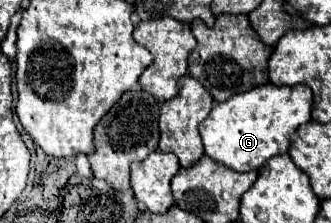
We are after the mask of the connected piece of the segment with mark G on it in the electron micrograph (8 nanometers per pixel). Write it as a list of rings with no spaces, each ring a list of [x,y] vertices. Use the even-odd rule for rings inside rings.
[[[272,83],[238,93],[224,103],[216,103],[210,115],[200,123],[204,151],[216,163],[238,173],[260,169],[270,157],[290,149],[296,129],[312,119],[312,89],[306,85],[276,87]]]

